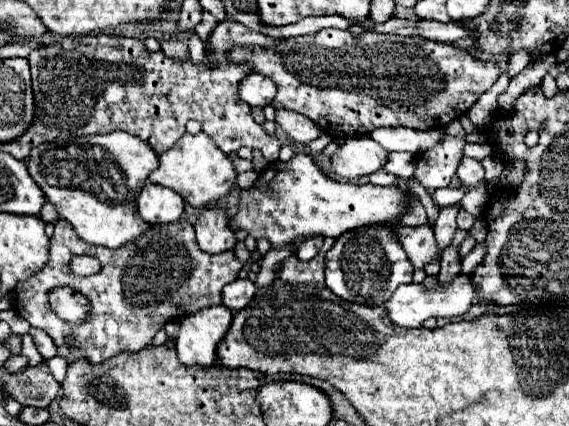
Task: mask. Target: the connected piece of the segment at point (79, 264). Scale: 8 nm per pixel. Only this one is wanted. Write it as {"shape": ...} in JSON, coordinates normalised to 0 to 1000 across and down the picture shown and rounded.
{"shape":[[[158,599],[130,603],[123,627],[127,627],[127,641],[134,641],[134,646],[148,646],[148,650],[165,646],[165,641],[176,636],[176,617],[172,617],[172,608],[169,608],[169,603],[158,603]]]}

